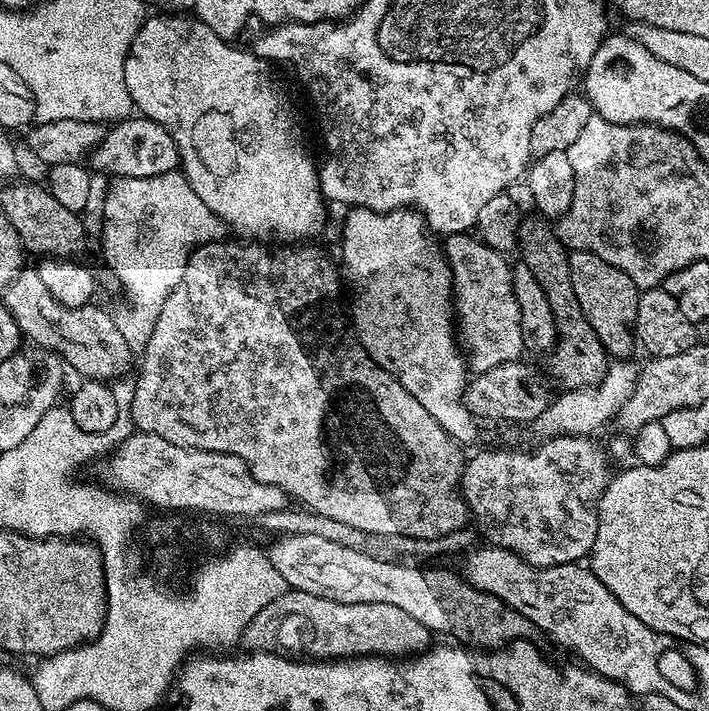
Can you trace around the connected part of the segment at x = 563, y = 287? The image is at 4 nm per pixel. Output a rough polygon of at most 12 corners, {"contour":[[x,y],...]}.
{"contour":[[525,215],[519,263],[554,314],[546,372],[561,389],[588,388],[610,357],[586,322],[569,249],[549,217]]}

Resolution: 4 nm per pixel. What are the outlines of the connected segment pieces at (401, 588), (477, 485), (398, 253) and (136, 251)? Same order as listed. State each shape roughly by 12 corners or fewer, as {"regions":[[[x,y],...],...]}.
{"regions":[[[316,534],[277,535],[289,589],[390,602],[476,646],[531,637],[459,571],[408,567]],[[587,435],[469,455],[479,535],[535,568],[591,553]],[[353,207],[356,335],[453,440],[478,420],[448,261],[415,210]],[[183,171],[115,177],[104,260],[143,350],[199,244],[226,225]]]}

